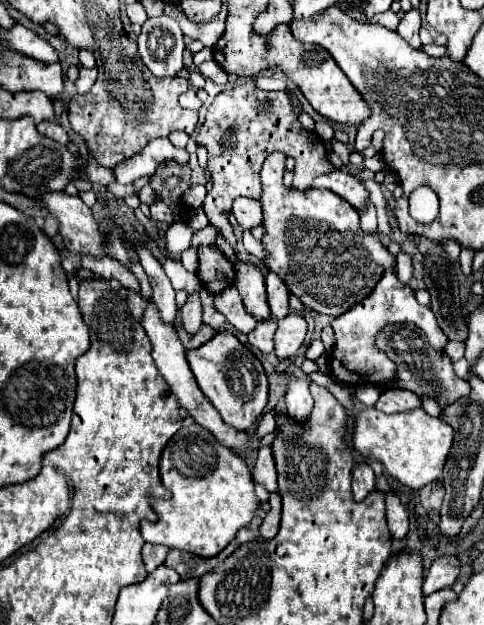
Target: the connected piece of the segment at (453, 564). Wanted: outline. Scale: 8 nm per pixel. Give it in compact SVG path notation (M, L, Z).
M443 555L433 561L423 583L423 595L451 587L459 575L459 559L455 555Z

